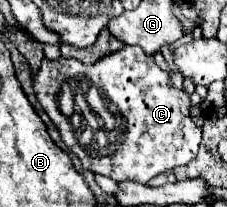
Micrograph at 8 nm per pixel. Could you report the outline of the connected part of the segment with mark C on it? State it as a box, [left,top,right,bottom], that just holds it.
[34,46,202,184]

